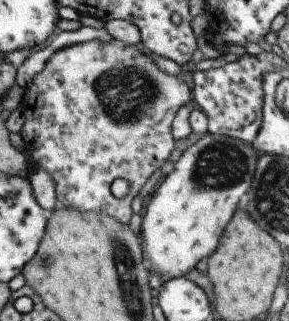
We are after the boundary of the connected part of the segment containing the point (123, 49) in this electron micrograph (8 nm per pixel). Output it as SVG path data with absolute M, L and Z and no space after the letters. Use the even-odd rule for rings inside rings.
M92 40L82 44L74 44L66 46L62 50L54 52L50 56L50 60L46 62L44 70L34 76L32 82L26 87L21 105L19 107L22 116L24 116L24 125L21 136L24 140L22 154L25 156L29 169L27 170L30 176L39 169L44 169L49 173L54 181L57 204L64 208L72 208L76 212L104 212L112 218L118 220L122 224L130 224L132 217L132 202L138 196L146 181L158 170L163 164L169 160L170 153L175 149L175 140L172 136L172 124L176 114L184 104L193 102L193 95L182 78L182 73L178 76L170 76L166 72L162 72L154 60L146 54L142 54L142 50L134 48L134 45L124 46L122 43L102 42L101 40ZM116 179L123 179L129 184L130 191L123 198L113 196L111 186Z

